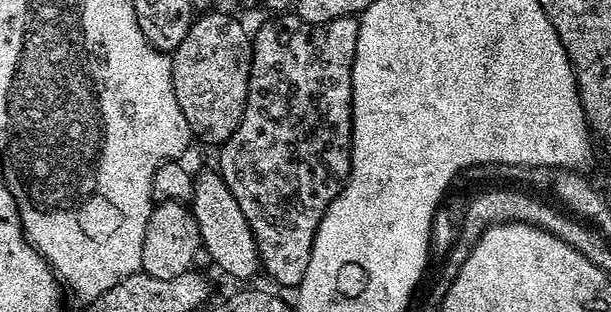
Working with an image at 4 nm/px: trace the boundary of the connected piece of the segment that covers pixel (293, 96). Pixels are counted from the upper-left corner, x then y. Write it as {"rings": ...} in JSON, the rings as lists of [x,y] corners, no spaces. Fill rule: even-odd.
{"rings":[[[352,16],[336,18],[327,24],[306,24],[297,18],[278,18],[275,24],[266,24],[252,36],[254,53],[250,67],[248,82],[248,98],[244,106],[244,114],[240,118],[240,126],[223,144],[218,156],[217,171],[221,172],[224,182],[228,182],[228,190],[232,190],[232,198],[236,198],[244,218],[248,218],[248,226],[252,230],[254,240],[258,244],[258,258],[263,273],[267,272],[282,288],[297,289],[304,278],[304,270],[308,270],[308,258],[312,258],[312,242],[316,238],[316,230],[328,210],[328,206],[340,194],[340,190],[350,177],[350,135],[352,134],[352,66],[356,58],[356,42],[358,41],[358,20]]]}

